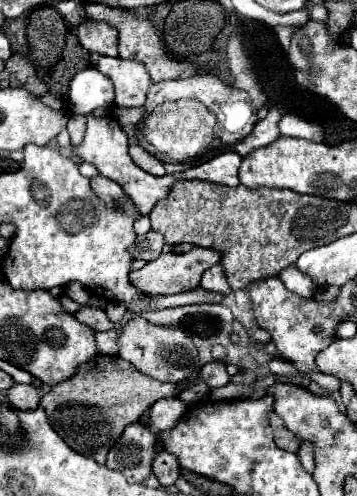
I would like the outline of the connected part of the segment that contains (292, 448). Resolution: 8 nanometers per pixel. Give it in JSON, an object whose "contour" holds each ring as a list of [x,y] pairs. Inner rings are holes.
{"contour":[[[269,412],[269,424],[273,428],[273,434],[275,434],[275,444],[283,450],[289,450],[289,452],[297,452],[299,448],[299,440],[293,436],[293,432],[289,432],[285,428],[285,424],[281,422],[281,418],[275,414],[275,412]]]}

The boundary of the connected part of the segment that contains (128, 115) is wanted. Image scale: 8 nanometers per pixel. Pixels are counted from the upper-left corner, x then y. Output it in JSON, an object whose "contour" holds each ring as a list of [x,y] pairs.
{"contour":[[[119,108],[119,110],[115,110],[115,116],[117,116],[117,120],[119,120],[121,126],[141,122],[143,114],[145,114],[143,108]]]}

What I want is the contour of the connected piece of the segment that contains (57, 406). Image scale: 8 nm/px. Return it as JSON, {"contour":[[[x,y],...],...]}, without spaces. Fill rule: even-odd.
{"contour":[[[97,354],[93,360],[81,364],[77,374],[51,388],[41,398],[41,406],[49,416],[53,430],[75,450],[91,456],[99,464],[105,462],[109,448],[123,434],[125,426],[137,422],[139,416],[159,398],[177,396],[175,384],[157,382],[133,368],[133,364],[119,356]]]}

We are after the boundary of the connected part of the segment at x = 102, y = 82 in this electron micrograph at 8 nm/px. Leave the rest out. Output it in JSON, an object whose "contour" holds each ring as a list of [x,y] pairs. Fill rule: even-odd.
{"contour":[[[85,68],[69,84],[69,102],[73,114],[89,114],[95,108],[111,108],[115,88],[97,68]]]}

